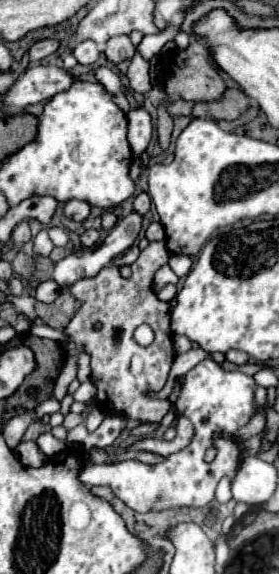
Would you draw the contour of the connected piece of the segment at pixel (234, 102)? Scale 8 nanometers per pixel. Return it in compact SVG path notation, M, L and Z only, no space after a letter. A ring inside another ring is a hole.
M227 89L219 101L199 101L193 105L193 117L211 117L219 119L237 119L249 107L249 97L239 89Z

